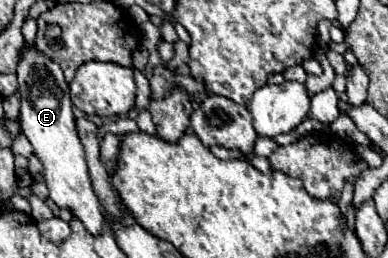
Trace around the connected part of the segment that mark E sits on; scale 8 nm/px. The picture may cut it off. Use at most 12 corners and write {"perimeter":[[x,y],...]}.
{"perimeter":[[34,43],[20,49],[20,125],[58,207],[92,235],[104,213],[70,89]]}

